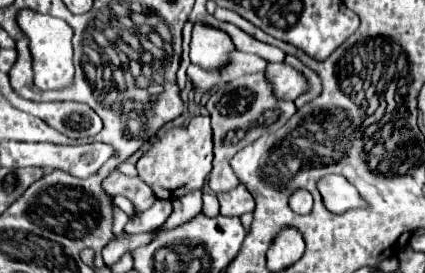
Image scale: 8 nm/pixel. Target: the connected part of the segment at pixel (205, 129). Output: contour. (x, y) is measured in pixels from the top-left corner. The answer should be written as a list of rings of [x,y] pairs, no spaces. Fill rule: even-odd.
[[[195,117],[183,129],[167,129],[167,133],[139,159],[139,177],[153,189],[157,199],[183,197],[195,189],[203,189],[213,165],[213,129],[211,117]]]

